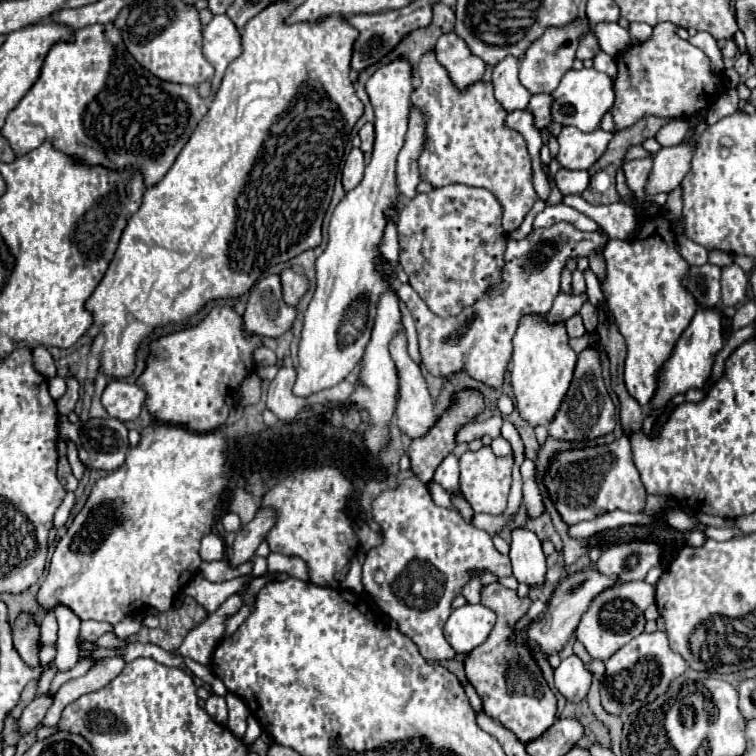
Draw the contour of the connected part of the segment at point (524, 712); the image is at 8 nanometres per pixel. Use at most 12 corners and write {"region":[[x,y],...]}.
{"region":[[493,582],[489,638],[465,674],[483,710],[527,744],[557,720],[557,696],[515,624],[531,600]]}

